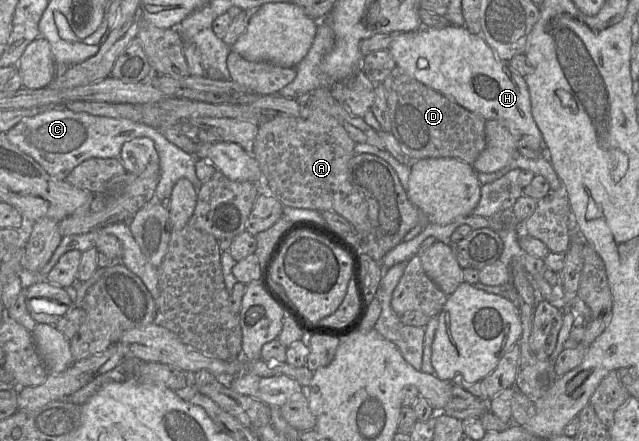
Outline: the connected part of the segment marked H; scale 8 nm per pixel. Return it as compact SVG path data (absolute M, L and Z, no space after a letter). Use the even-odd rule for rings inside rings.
M465 26L422 28L401 33L388 47L396 67L425 86L441 93L485 120L498 120L514 135L533 136L543 144L542 134L531 112L530 95L524 77L497 57L493 49Z

